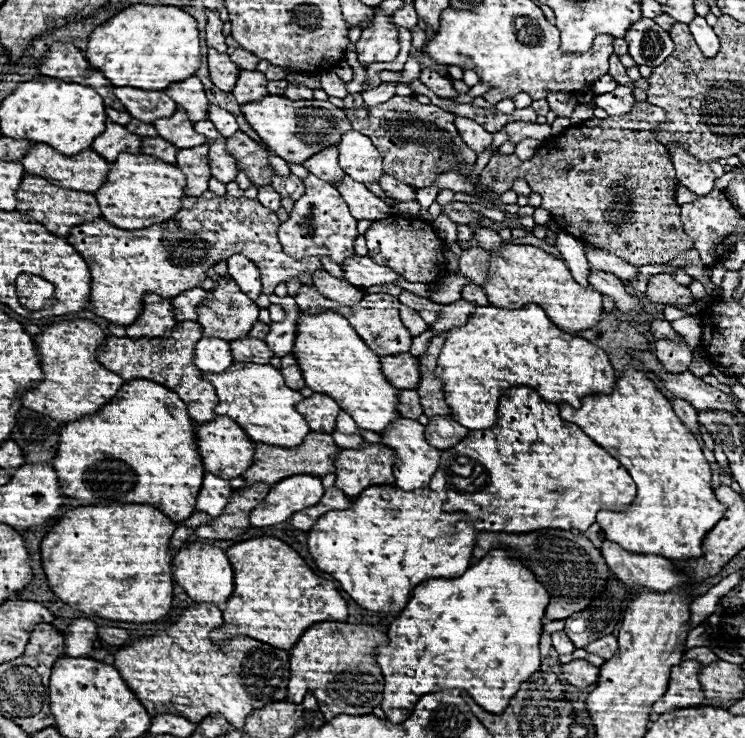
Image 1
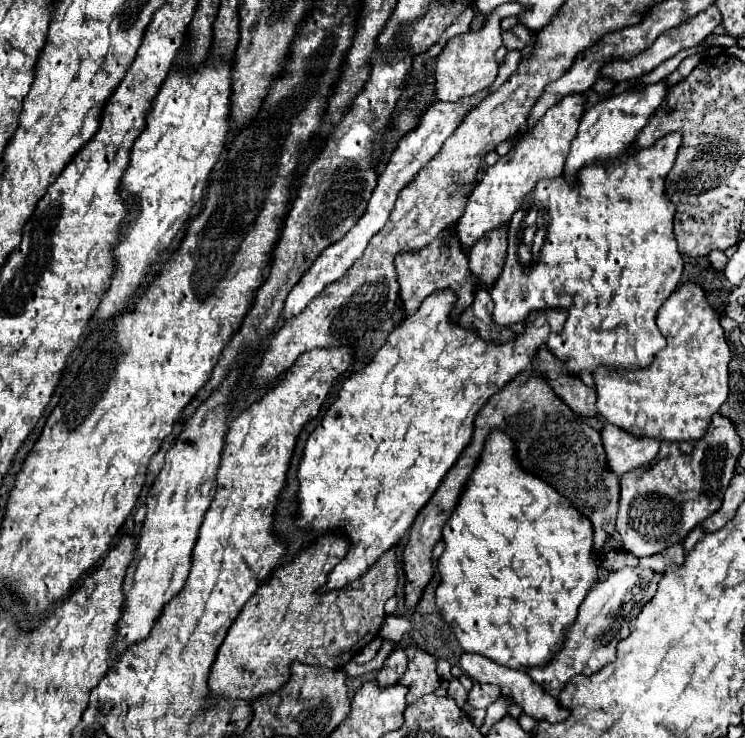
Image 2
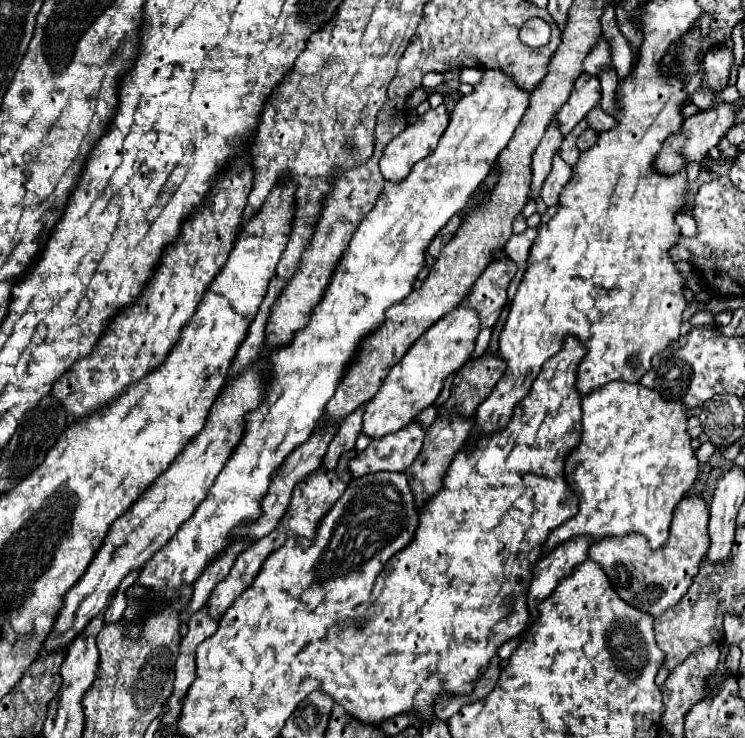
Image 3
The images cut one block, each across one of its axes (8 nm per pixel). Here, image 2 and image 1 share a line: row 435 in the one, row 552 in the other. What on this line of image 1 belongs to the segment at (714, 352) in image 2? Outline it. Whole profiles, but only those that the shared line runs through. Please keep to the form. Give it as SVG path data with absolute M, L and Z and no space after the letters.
M626 368L624 376L616 382L616 390L612 394L584 396L580 408L562 404L560 416L580 426L598 446L602 446L616 460L620 460L638 486L638 494L628 510L598 512L596 522L600 524L604 536L610 542L616 542L624 550L634 554L658 554L668 560L690 560L700 558L704 554L702 540L708 534L708 530L712 530L712 526L716 526L716 522L724 516L724 506L714 496L712 470L710 464L704 460L702 448L698 446L694 434L688 432L688 428L678 420L668 398L656 388L652 380L646 378L644 372Z

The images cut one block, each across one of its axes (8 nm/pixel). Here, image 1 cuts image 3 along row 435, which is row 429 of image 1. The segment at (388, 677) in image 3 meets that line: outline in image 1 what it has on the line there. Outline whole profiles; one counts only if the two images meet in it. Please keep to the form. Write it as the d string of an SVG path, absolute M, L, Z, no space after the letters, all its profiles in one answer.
M510 388L498 406L498 426L494 430L472 430L462 442L440 452L438 472L430 488L442 500L450 500L452 512L466 512L476 520L490 520L492 530L524 534L542 528L586 532L596 522L598 510L626 510L636 498L636 484L628 470L588 438L576 424L560 418L558 406L546 402L532 388Z

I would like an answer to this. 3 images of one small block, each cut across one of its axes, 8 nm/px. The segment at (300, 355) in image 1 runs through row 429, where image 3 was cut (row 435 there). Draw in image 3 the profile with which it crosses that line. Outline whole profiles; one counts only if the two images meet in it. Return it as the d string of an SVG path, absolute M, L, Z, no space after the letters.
M466 300L450 314L440 318L434 326L430 326L424 336L420 336L412 344L406 356L388 372L376 396L366 404L362 434L370 440L380 440L410 424L424 408L428 408L438 398L448 374L456 372L468 362L478 332L478 314L468 306Z

